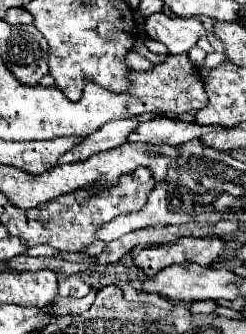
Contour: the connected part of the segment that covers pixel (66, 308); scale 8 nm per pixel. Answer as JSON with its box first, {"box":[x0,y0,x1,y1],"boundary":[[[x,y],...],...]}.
{"box":[42,290,96,318],"boundary":[[[92,290],[84,298],[62,298],[62,296],[56,296],[52,304],[42,308],[42,312],[50,314],[52,318],[60,318],[60,316],[68,316],[68,314],[80,314],[80,312],[84,312],[84,310],[88,310],[92,306],[94,298],[96,298],[96,290]]]}

